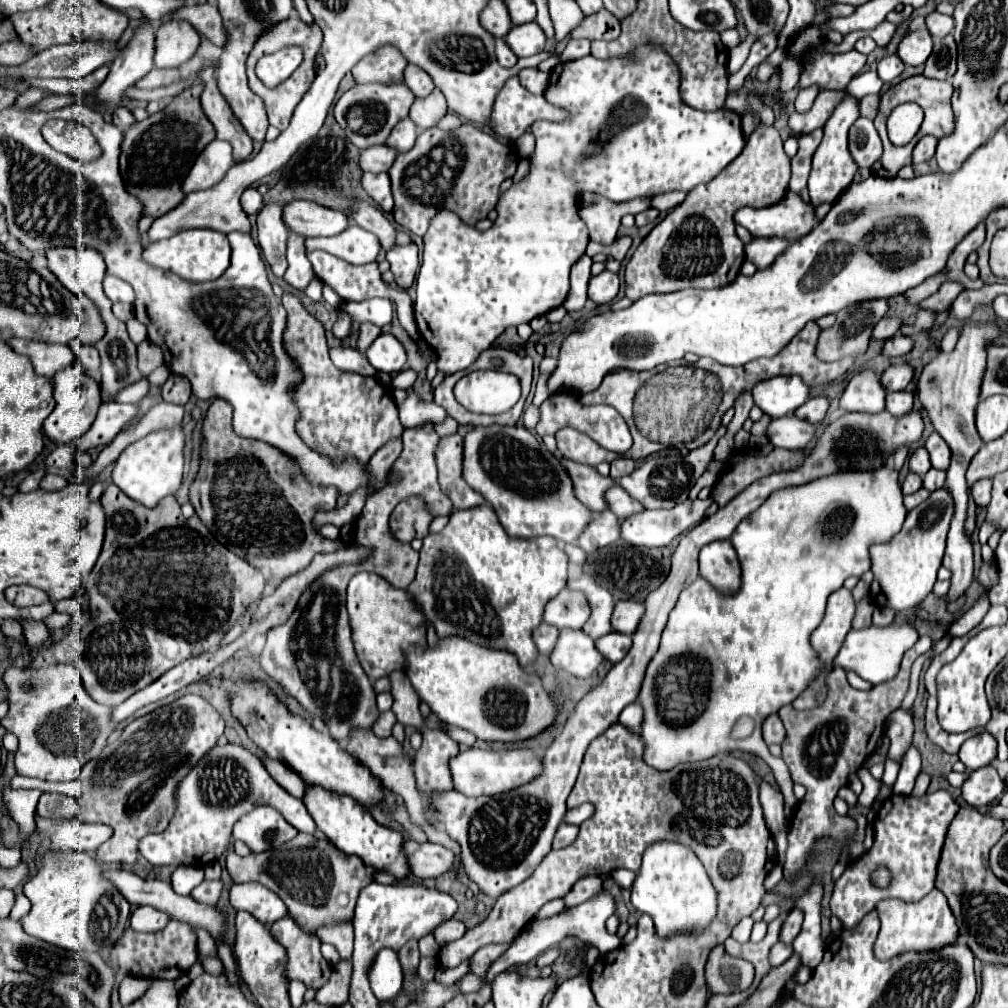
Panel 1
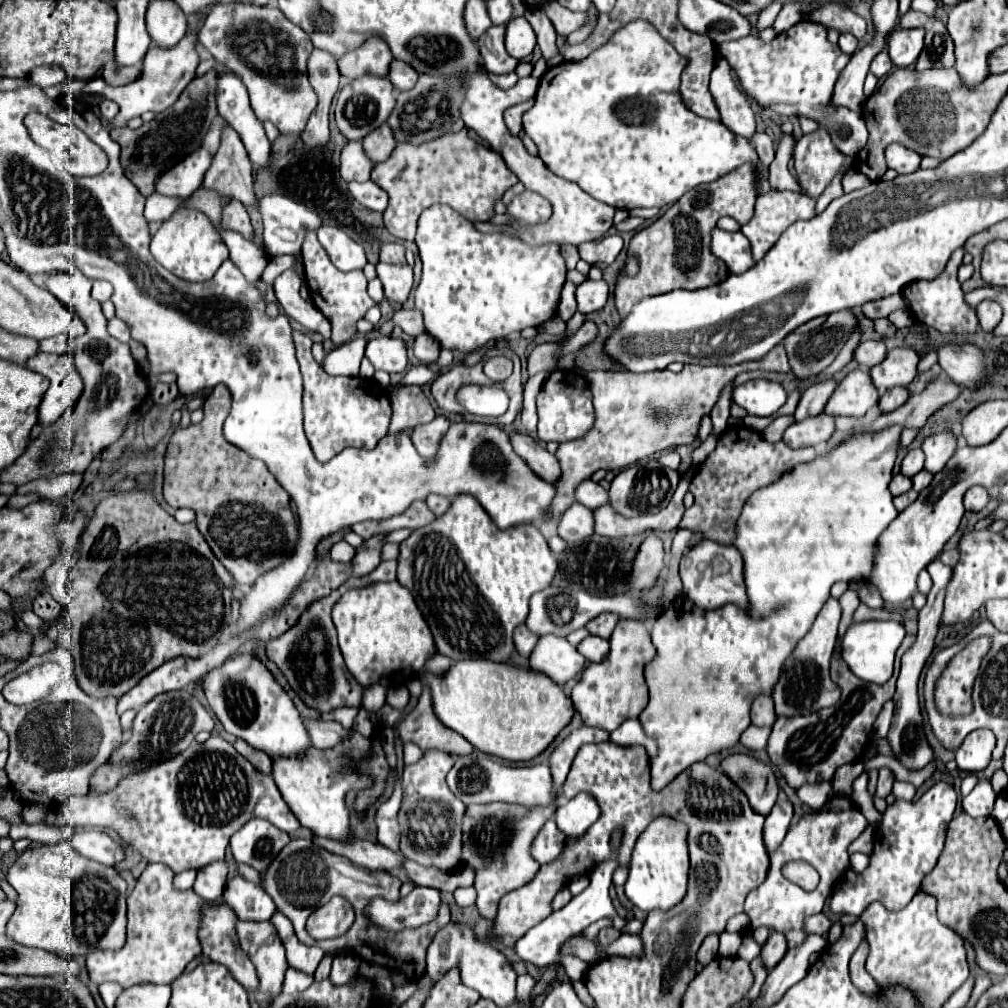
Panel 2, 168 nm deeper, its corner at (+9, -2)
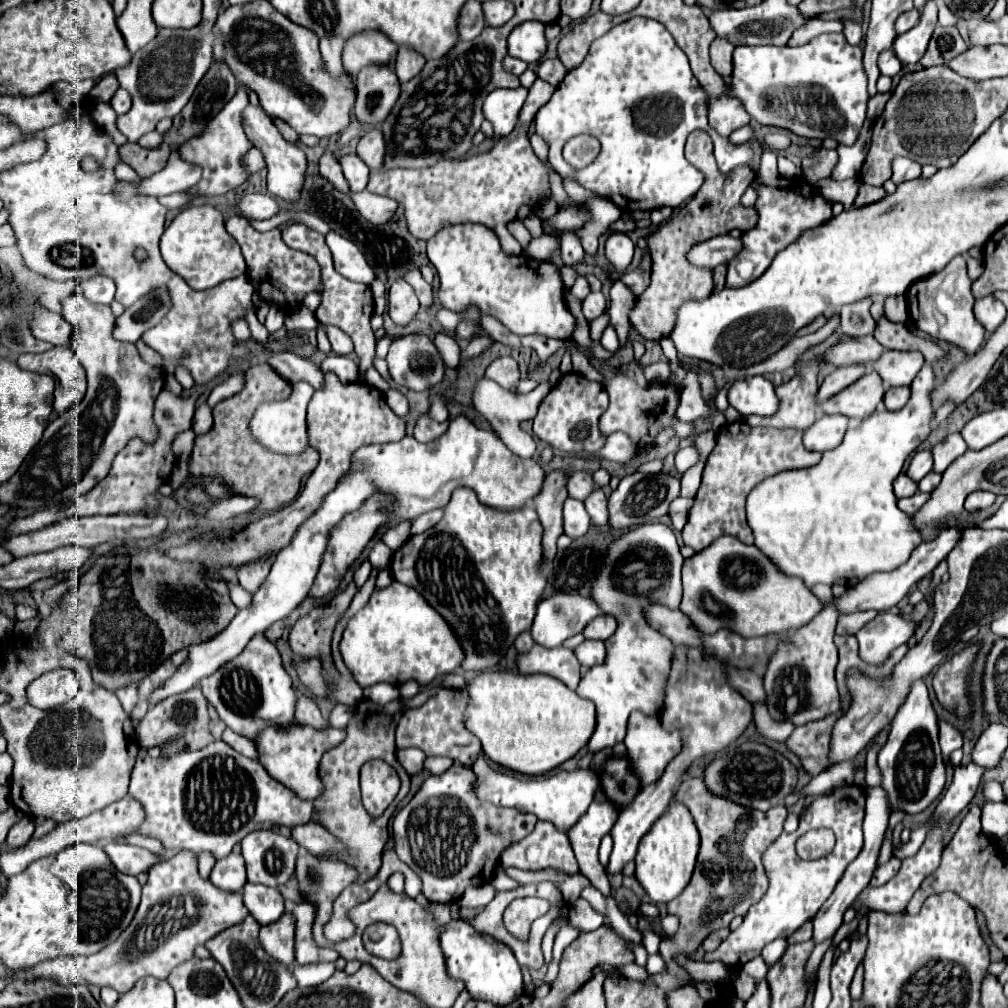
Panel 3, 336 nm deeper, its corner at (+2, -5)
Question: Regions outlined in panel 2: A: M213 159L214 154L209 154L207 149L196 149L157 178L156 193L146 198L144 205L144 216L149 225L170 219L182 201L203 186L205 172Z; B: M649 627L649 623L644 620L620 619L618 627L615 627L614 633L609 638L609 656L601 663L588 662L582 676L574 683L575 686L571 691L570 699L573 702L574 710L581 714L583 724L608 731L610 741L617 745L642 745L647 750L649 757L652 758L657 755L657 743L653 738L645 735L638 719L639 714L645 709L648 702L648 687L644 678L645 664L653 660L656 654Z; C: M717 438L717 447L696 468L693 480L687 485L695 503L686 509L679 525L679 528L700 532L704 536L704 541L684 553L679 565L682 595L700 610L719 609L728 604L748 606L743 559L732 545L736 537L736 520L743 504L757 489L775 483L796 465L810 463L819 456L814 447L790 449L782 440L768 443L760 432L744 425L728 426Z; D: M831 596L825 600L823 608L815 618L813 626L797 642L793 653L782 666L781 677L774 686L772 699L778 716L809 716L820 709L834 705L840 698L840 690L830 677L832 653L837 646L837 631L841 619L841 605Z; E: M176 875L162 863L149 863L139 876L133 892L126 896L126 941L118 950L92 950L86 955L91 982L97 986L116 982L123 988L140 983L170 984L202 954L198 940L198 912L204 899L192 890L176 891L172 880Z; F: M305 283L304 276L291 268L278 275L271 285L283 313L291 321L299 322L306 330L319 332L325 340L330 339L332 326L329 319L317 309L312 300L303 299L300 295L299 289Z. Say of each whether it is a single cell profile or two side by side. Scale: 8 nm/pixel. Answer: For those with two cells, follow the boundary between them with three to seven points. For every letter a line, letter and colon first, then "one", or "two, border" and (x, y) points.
A: two, border (156, 193), (170, 196), (183, 199)
B: two, border (637, 718), (625, 718), (610, 733)
C: two, border (704, 540), (709, 539), (715, 540), (718, 543), (731, 544)
D: one
E: one
F: one

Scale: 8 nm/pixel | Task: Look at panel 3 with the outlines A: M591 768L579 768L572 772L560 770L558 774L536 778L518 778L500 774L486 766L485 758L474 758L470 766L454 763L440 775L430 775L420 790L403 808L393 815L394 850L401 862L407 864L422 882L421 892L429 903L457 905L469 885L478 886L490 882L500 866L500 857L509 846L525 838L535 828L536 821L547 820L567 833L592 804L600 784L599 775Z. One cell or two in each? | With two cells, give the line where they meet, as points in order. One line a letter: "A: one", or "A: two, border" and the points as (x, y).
A: two, border (471, 765), (475, 778), (473, 790), (479, 799), (530, 812), (538, 819)

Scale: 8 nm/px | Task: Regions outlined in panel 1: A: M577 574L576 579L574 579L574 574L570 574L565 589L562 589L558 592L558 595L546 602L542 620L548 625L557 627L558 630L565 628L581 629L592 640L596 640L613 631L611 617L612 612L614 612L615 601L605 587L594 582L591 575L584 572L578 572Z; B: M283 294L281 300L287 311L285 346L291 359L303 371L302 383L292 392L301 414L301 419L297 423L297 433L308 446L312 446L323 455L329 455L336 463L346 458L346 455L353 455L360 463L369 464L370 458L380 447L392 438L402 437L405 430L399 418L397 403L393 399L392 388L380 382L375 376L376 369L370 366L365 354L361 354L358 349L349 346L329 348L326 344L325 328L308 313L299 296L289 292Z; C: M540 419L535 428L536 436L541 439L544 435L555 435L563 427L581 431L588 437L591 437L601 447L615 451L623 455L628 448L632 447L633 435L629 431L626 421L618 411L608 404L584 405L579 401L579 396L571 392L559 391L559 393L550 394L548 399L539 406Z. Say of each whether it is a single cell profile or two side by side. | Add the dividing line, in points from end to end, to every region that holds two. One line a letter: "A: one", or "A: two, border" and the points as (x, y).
A: two, border (567, 587), (581, 590), (585, 594), (590, 607), (590, 614), (581, 630)
B: two, border (329, 348), (329, 358), (339, 369), (358, 372), (365, 376), (375, 376)
C: one

